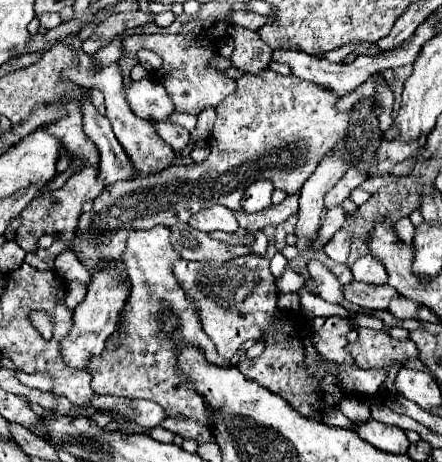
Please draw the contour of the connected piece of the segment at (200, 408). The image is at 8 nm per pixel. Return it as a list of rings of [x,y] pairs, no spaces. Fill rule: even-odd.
[[[159,225],[155,229],[131,231],[127,239],[127,249],[121,259],[127,265],[133,289],[125,303],[125,309],[119,315],[121,319],[117,323],[117,331],[111,335],[111,339],[117,337],[121,345],[117,345],[115,349],[109,349],[107,345],[105,351],[99,357],[91,357],[87,365],[87,371],[93,375],[93,391],[99,395],[149,399],[159,403],[169,417],[181,415],[199,421],[203,427],[211,427],[205,397],[189,383],[189,379],[177,367],[177,351],[181,347],[193,345],[201,349],[205,359],[213,365],[231,367],[231,363],[217,353],[215,343],[203,331],[195,303],[189,301],[173,275],[173,263],[181,257],[171,247],[169,229]],[[165,315],[171,315],[177,321],[177,325],[169,333],[163,333]]]

